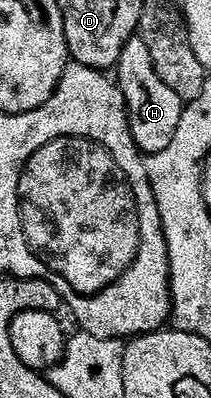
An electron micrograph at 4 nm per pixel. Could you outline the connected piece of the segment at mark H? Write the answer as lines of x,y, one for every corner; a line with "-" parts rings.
140,35
131,37
127,46
123,46
123,54
115,69
115,80
125,99
125,107
129,109
129,129
137,143
137,151
151,157
167,150
167,146
171,146
171,138
175,138
175,130
179,130
183,101
171,86
167,86
167,82
163,82
163,78
159,78
155,62
151,62
151,53

